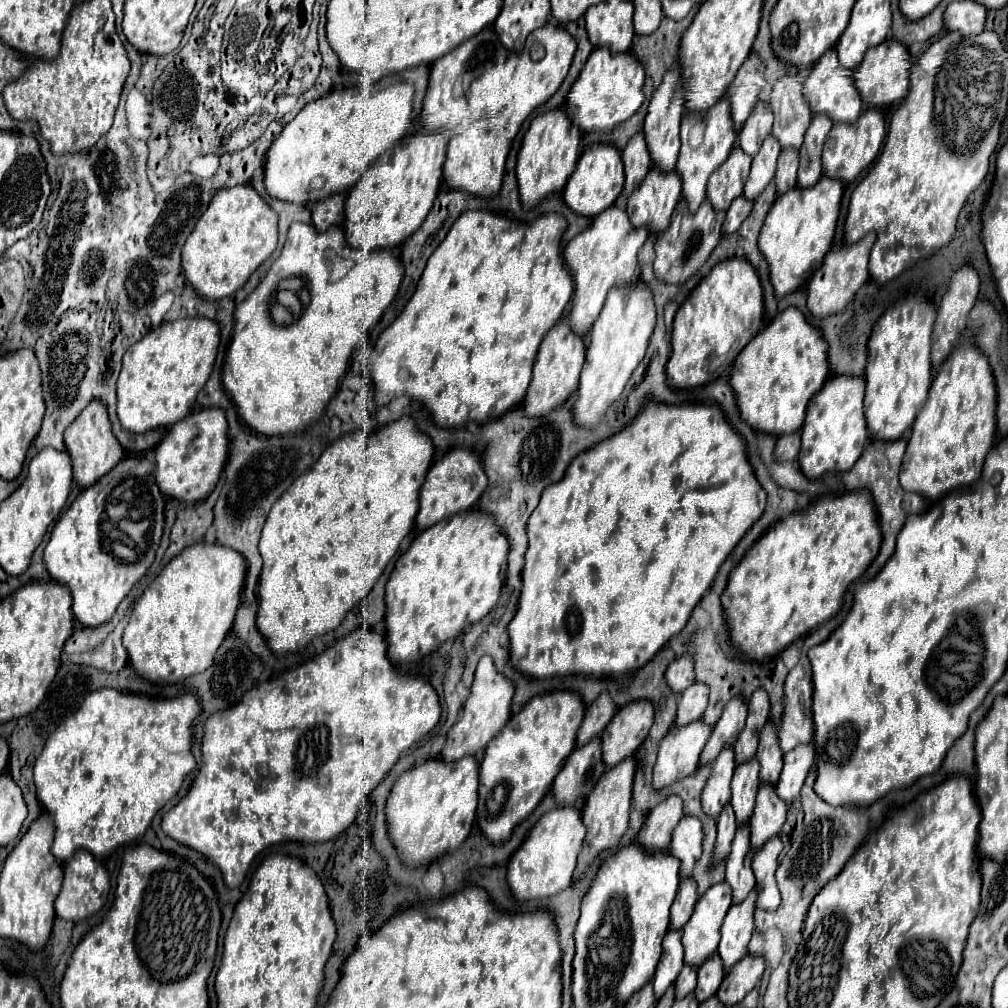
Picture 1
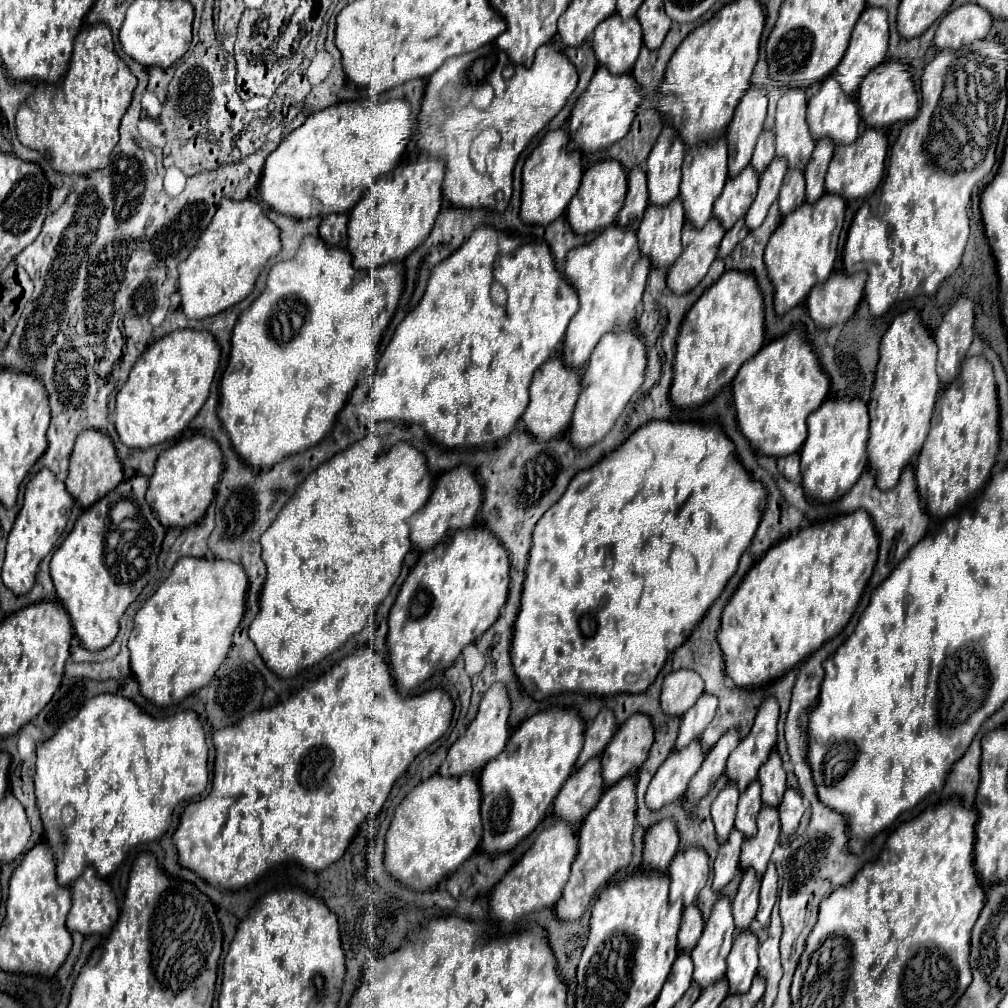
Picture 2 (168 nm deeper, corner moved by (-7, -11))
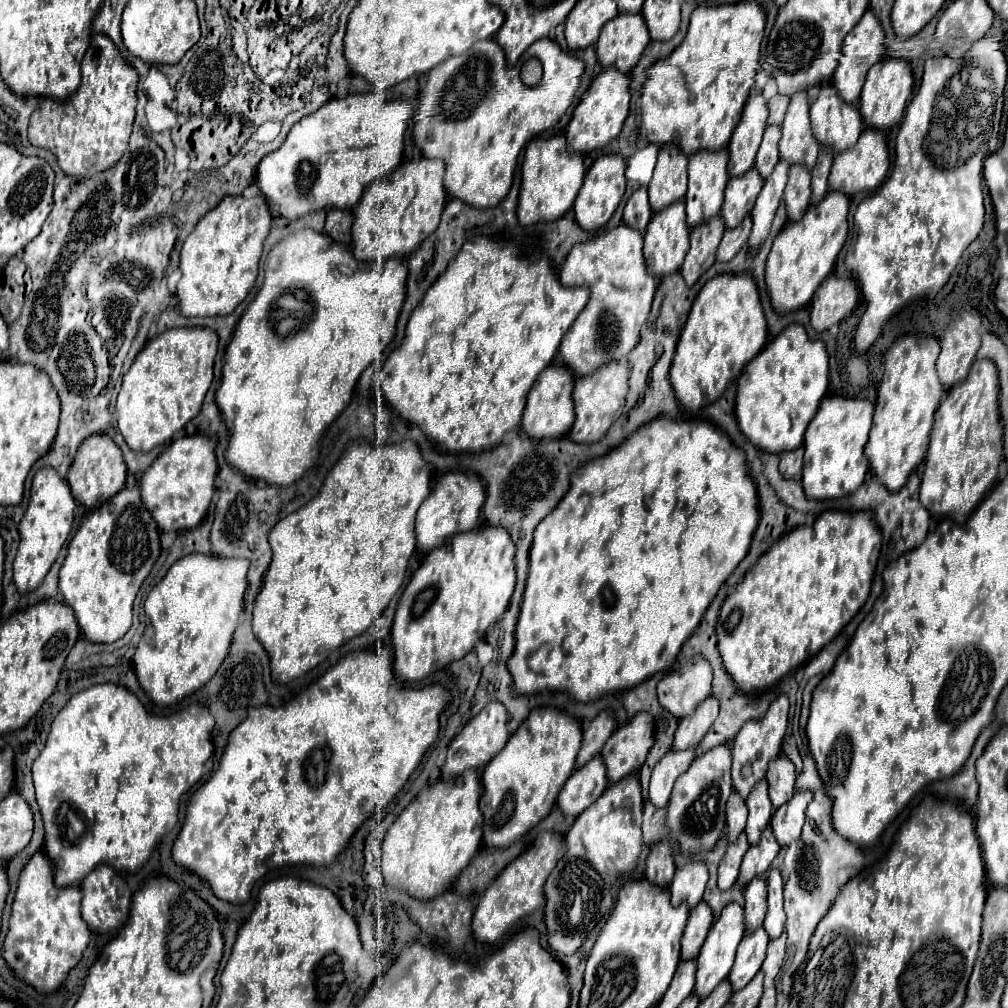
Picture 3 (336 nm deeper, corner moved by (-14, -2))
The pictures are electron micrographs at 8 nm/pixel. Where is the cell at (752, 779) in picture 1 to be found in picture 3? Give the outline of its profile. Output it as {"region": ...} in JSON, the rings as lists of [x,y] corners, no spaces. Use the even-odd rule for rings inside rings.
{"region":[[[759,781],[753,791],[747,797],[747,807],[749,807],[749,817],[747,817],[747,827],[745,833],[749,837],[749,843],[755,845],[761,837],[761,831],[765,829],[765,825],[771,821],[771,799],[767,793],[767,781]]]}

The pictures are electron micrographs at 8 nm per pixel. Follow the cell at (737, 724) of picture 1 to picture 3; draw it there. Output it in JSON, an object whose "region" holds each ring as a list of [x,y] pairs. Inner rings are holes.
{"region":[[[721,743],[719,747],[713,747],[701,757],[697,757],[687,769],[687,773],[683,773],[675,781],[671,801],[667,807],[669,811],[667,823],[671,827],[673,837],[679,841],[681,853],[685,857],[709,851],[717,843],[721,831],[725,829],[725,803],[733,791],[729,773],[731,773],[731,745]]]}

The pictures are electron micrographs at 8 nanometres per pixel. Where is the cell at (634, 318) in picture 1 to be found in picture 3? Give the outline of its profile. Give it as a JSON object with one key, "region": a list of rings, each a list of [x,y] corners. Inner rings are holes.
{"region":[[[627,361],[623,363],[607,363],[607,367],[599,367],[595,375],[583,375],[575,383],[573,399],[575,399],[575,423],[569,431],[569,437],[575,443],[595,443],[599,441],[607,429],[617,421],[625,407],[625,395],[627,395],[627,377],[629,377],[631,365]]]}

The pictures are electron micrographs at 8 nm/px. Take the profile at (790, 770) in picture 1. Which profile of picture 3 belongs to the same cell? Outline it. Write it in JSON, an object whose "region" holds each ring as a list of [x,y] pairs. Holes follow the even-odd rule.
{"region":[[[797,791],[783,807],[779,807],[771,819],[771,827],[775,833],[775,839],[781,847],[793,843],[799,839],[803,821],[805,821],[805,811],[811,803],[813,795],[811,791]]]}

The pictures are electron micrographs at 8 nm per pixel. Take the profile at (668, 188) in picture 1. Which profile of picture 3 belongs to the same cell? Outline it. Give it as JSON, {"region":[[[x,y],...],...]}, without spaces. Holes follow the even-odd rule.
{"region":[[[675,201],[651,217],[645,231],[645,261],[657,277],[679,271],[689,251],[689,227],[685,221],[683,201]]]}

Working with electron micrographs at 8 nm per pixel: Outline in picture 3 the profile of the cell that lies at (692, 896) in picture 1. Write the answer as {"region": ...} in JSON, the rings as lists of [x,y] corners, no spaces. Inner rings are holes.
{"region":[[[701,901],[699,907],[693,907],[689,911],[689,921],[685,927],[685,935],[683,935],[683,949],[681,949],[681,957],[683,959],[695,959],[707,933],[709,927],[713,923],[713,911],[711,907]]]}

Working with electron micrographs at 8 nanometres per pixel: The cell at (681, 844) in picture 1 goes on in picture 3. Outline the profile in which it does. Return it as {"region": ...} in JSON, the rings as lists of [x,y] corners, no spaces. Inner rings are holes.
{"region":[[[691,861],[679,867],[669,887],[671,905],[679,905],[681,901],[685,901],[689,907],[695,907],[703,897],[707,879],[709,879],[709,873],[703,861]]]}

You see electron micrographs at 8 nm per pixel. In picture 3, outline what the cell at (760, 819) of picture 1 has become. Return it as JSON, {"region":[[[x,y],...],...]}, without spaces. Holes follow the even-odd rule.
{"region":[[[771,825],[765,827],[763,835],[761,835],[761,841],[757,845],[751,845],[743,857],[743,863],[741,863],[741,873],[739,873],[739,883],[747,883],[751,881],[753,877],[761,877],[769,871],[773,859],[777,857],[779,853],[779,843],[775,841],[775,835],[771,831]]]}

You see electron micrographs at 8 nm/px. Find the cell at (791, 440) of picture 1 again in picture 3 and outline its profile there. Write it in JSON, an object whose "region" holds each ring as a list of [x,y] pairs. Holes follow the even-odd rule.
{"region":[[[799,447],[795,451],[785,451],[779,457],[781,457],[779,471],[789,479],[799,479],[801,471],[803,471],[803,447]]]}

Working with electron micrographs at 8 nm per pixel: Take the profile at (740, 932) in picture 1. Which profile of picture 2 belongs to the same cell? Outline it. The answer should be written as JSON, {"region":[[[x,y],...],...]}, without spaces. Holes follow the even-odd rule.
{"region":[[[744,930],[736,934],[734,946],[728,954],[728,970],[726,980],[730,994],[744,994],[748,992],[758,968],[758,938]]]}

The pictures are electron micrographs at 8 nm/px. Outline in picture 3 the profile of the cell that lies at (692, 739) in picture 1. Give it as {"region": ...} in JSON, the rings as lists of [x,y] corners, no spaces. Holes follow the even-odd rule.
{"region":[[[689,747],[685,751],[669,751],[661,761],[659,767],[651,773],[651,785],[649,785],[649,799],[655,803],[655,807],[667,807],[671,799],[671,791],[679,775],[683,775],[689,765],[695,761],[697,749]]]}

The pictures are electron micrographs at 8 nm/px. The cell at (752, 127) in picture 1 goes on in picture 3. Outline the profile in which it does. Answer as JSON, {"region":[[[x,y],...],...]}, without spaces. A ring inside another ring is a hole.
{"region":[[[769,125],[763,135],[763,143],[757,151],[755,167],[763,177],[769,177],[775,163],[779,161],[779,139],[781,139],[781,129],[777,125]]]}

